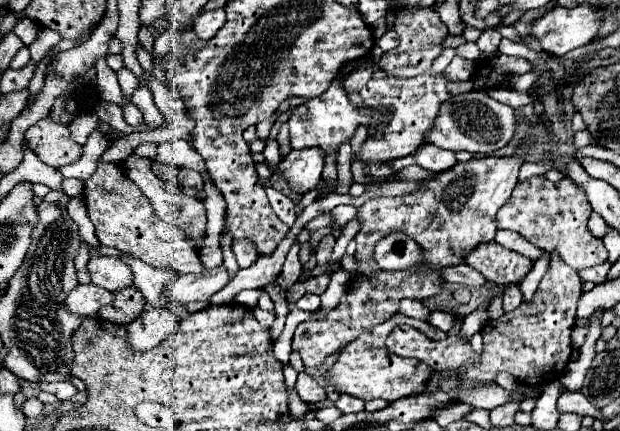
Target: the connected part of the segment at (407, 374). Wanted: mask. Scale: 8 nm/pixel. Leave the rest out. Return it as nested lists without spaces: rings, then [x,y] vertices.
[[[396,313],[388,321],[376,325],[376,327],[372,327],[368,331],[362,331],[362,335],[358,335],[356,341],[348,343],[338,353],[338,359],[332,365],[332,369],[326,371],[326,381],[330,385],[334,385],[338,393],[346,393],[346,395],[352,395],[352,397],[358,397],[358,399],[364,399],[364,401],[370,401],[370,399],[376,399],[376,397],[382,397],[386,401],[396,401],[400,397],[408,397],[412,393],[420,393],[424,389],[424,383],[430,377],[432,369],[426,363],[418,361],[418,359],[404,359],[404,357],[392,355],[386,349],[386,343],[384,343],[388,333],[396,325],[402,325],[402,323],[412,325],[414,329],[418,329],[420,333],[424,333],[428,339],[434,339],[434,341],[446,337],[444,331],[432,327],[426,321],[420,321],[420,319]]]

